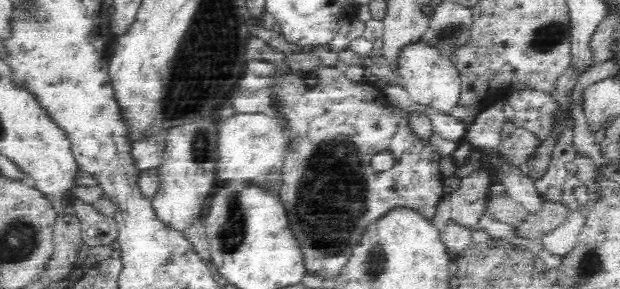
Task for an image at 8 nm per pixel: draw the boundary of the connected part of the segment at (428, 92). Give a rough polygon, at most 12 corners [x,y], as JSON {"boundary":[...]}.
{"boundary":[[422,42],[405,48],[401,86],[415,103],[447,115],[461,76]]}

